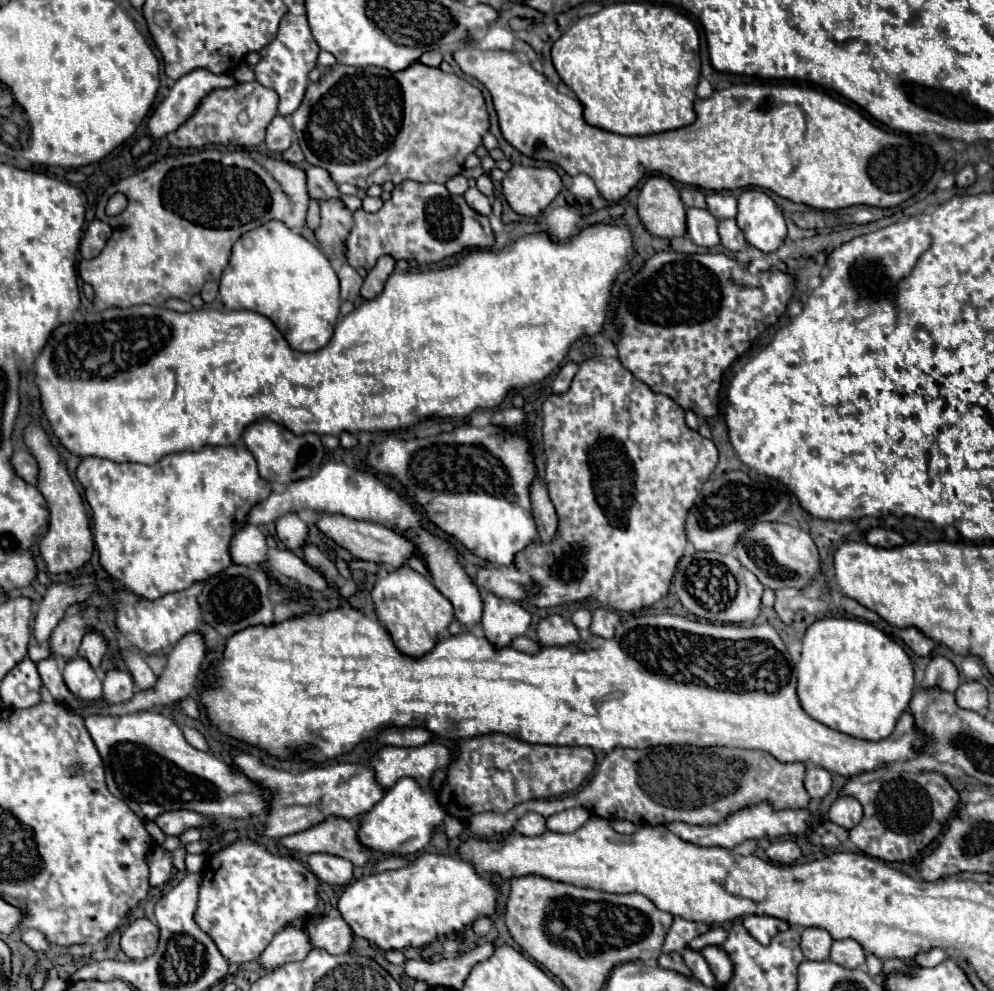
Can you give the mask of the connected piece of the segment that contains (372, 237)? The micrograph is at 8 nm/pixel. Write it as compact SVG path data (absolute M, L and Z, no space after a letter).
M404 181L394 187L392 197L380 211L354 211L354 235L350 231L346 237L346 259L354 269L364 267L370 271L382 255L390 255L396 261L414 259L418 263L436 263L462 249L486 249L492 243L494 233L488 217L472 211L462 195L452 195L440 183Z

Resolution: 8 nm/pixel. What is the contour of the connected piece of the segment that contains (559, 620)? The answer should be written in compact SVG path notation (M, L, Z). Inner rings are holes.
M548 615L536 625L536 641L552 647L552 643L578 643L580 635L568 619L560 615Z

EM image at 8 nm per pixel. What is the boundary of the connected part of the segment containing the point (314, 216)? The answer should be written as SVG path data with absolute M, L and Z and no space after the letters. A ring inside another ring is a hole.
M310 201L310 209L308 209L308 219L306 219L306 225L312 229L312 231L316 231L318 229L318 225L320 225L320 213L318 213L318 207L314 207L314 205L318 205L318 201Z

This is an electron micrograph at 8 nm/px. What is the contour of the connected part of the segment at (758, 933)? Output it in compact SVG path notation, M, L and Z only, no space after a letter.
M748 915L744 919L744 927L748 929L748 933L760 941L762 945L768 945L770 939L778 933L778 931L786 931L788 923L784 923L782 919L776 917L766 917L766 915Z

